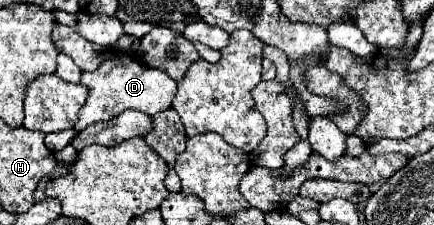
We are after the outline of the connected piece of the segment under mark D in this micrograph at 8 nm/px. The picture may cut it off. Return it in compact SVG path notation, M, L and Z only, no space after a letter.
M120 51L112 53L104 63L100 63L96 71L82 73L80 83L88 87L88 99L78 113L78 121L74 125L76 131L82 131L84 127L98 121L108 121L126 109L136 109L146 115L154 115L158 111L168 109L176 95L176 81L170 79L164 71L146 67L138 63L132 55Z

